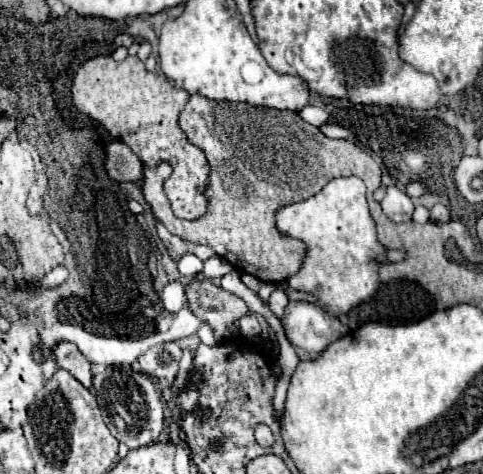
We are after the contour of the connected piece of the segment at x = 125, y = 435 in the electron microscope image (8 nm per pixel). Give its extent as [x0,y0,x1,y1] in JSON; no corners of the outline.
[93,366,163,450]

